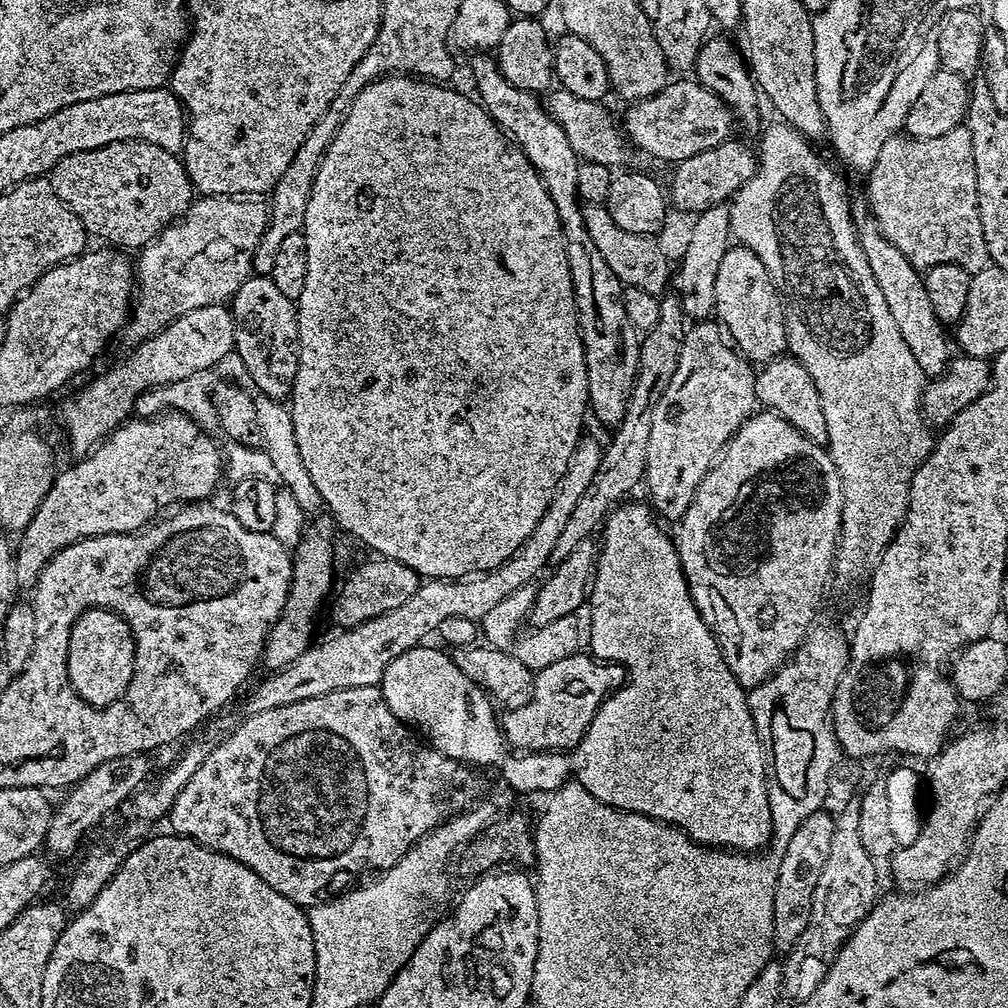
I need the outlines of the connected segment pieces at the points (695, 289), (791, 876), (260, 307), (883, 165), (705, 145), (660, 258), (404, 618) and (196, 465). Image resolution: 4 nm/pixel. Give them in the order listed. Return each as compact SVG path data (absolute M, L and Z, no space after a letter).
M727 203L715 204L699 213L688 232L688 241L684 244L684 257L680 260L680 273L674 276L674 295L680 301L685 317L692 322L704 322L714 312L714 281L718 274L718 265L722 254L730 246L730 214Z
M827 810L810 814L810 818L802 818L802 826L794 830L786 846L786 854L782 854L778 878L774 882L772 947L777 953L795 949L802 938L802 930L806 930L806 922L810 922L810 902L814 902L814 886L818 886L818 877L822 874L826 854L830 854L830 838L834 834L835 825L833 813L828 813Z
M249 275L230 301L234 318L235 355L242 358L252 379L251 387L272 400L287 401L298 374L298 314L296 301L286 298L271 276Z
M961 126L938 138L914 140L907 134L891 136L878 153L874 166L867 169L868 200L866 207L881 234L907 258L917 270L927 270L939 264L962 266L969 274L989 267L986 238L978 214L978 186L974 174L974 154L970 130Z
M688 78L673 79L654 95L627 105L622 131L633 149L641 148L648 156L677 164L729 139L734 125L730 107L699 81L684 79Z
M584 204L584 225L586 230L590 230L590 238L594 242L594 246L598 246L602 258L606 258L606 266L610 266L610 270L614 270L614 274L620 280L621 285L630 288L641 288L653 294L660 294L665 291L664 287L669 287L670 272L668 276L668 260L664 257L664 252L655 244L652 236L643 236L642 234L630 234L630 230L622 230L622 226L618 226L618 222L614 222L614 218L610 218L607 207L604 204Z
M585 435L577 441L576 449L566 462L566 470L562 478L558 478L558 486L546 506L546 514L538 518L538 526L530 530L530 538L526 538L526 542L518 546L516 553L505 564L499 564L491 572L468 572L464 576L455 576L452 580L425 579L402 606L387 610L386 613L378 614L358 625L345 627L337 631L337 636L332 636L321 644L313 643L294 662L267 673L268 677L249 694L242 710L243 715L253 716L262 710L290 706L306 698L330 694L334 690L350 690L354 686L375 688L381 683L388 664L400 654L427 641L427 636L431 632L433 635L445 618L470 618L480 622L502 598L506 598L523 584L532 584L536 580L535 576L539 577L549 567L554 542L558 542L562 530L566 530L566 522L570 522L570 514L578 498L586 494L586 486L590 486L590 478L594 478L594 470L598 470L601 453L602 444L594 437Z
M165 411L157 420L129 419L108 433L91 452L81 455L77 464L69 466L65 472L55 473L46 498L38 506L34 518L18 536L16 548L16 578L21 589L28 590L35 585L40 571L66 546L91 536L136 532L152 523L161 515L167 504L181 502L204 502L222 480L222 452L207 436L205 429L185 412Z

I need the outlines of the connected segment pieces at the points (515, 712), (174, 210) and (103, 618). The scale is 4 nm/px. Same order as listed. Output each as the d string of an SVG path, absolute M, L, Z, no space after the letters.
M577 650L572 656L553 662L537 671L530 685L530 697L525 704L517 703L498 723L504 739L513 749L524 752L558 752L575 749L590 726L600 703L610 690L625 683L626 673L621 664L601 662L591 654Z
M141 140L70 154L54 165L50 179L58 198L72 207L85 229L120 250L144 248L162 229L183 216L194 199L183 159Z
M87 608L74 622L68 639L68 677L76 692L95 708L112 704L130 686L136 661L134 629L118 612Z

